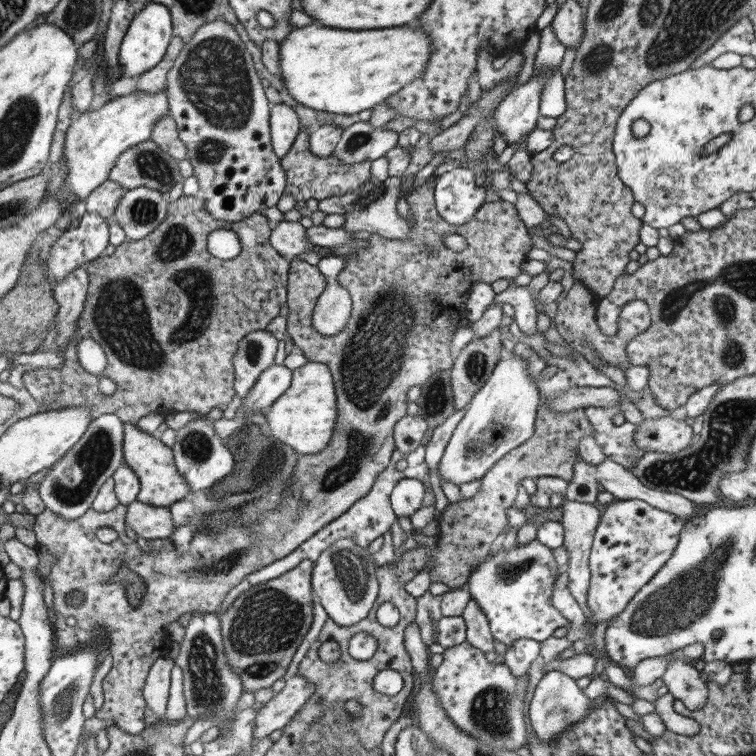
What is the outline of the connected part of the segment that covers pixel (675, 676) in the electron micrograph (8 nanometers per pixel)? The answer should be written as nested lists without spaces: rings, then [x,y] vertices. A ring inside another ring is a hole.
[[[671,659],[671,664],[662,678],[668,693],[680,700],[688,710],[700,710],[707,704],[710,695],[704,674],[682,660]]]

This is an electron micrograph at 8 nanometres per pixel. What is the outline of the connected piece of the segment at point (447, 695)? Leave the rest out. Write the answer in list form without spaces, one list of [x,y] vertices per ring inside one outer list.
[[[468,641],[446,648],[442,654],[444,662],[439,668],[432,670],[433,674],[433,690],[439,695],[440,701],[444,706],[444,710],[448,713],[448,717],[467,734],[476,738],[484,745],[492,748],[499,748],[509,751],[517,751],[520,747],[527,746],[526,722],[524,722],[524,699],[528,684],[528,673],[524,677],[516,677],[511,674],[508,666],[498,660],[496,664],[488,662],[485,654]]]

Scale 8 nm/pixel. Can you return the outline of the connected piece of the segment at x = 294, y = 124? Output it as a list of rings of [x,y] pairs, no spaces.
[[[278,103],[271,105],[269,116],[271,143],[280,158],[288,154],[302,126],[294,109]]]

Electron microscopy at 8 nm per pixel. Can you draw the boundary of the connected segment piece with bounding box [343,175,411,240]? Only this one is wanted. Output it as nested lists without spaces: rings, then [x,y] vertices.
[[[398,175],[389,176],[384,184],[386,185],[386,193],[382,198],[344,215],[345,224],[343,228],[346,232],[352,234],[363,231],[389,239],[411,238],[410,223],[404,220],[397,210],[402,180]]]

